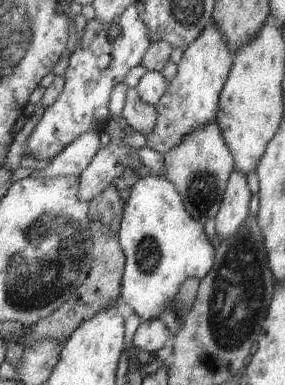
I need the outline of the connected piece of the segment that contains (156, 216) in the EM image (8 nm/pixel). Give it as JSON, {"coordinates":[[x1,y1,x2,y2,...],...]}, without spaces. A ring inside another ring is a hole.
{"coordinates":[[145,174,133,184,121,213,119,244,125,256,120,300,126,302,141,321,160,319,164,308,168,308,174,296,180,292,184,280,204,278,214,266,215,249,204,233,203,223,186,212,180,193,169,180,160,175]]}

